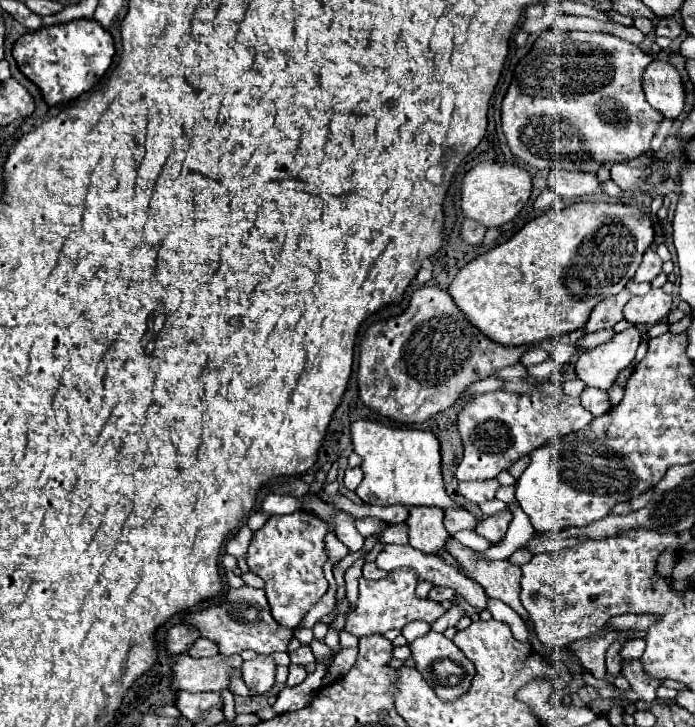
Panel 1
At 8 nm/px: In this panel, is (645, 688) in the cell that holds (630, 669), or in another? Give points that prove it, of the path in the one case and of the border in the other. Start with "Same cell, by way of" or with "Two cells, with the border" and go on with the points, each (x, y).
Same cell, by way of (634, 680)

